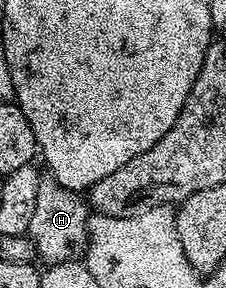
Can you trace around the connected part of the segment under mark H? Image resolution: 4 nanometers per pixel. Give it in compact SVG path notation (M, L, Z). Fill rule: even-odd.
M50 177L40 178L39 184L37 185L37 206L33 208L33 218L29 221L29 229L27 230L27 235L33 241L35 246L35 254L40 260L44 259L44 264L50 265L53 263L70 263L72 261L78 260L80 256L84 254L87 250L87 220L89 218L89 207L85 202L84 196L78 191L70 191L65 189L58 183L55 179Z

